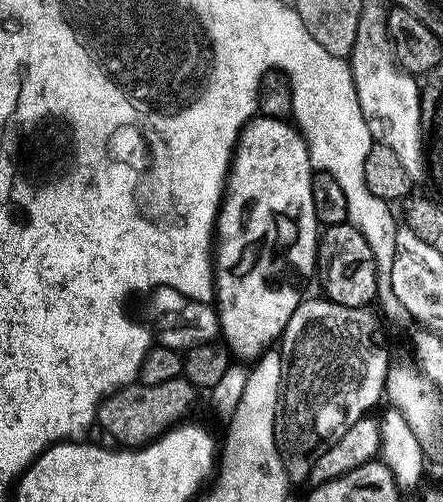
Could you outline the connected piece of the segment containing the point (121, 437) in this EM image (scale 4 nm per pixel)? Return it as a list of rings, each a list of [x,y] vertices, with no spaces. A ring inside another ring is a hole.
[[[185,376],[168,379],[168,383],[133,384],[123,384],[115,389],[98,407],[97,424],[99,426],[102,424],[103,431],[111,433],[119,441],[119,443],[117,442],[119,446],[149,445],[151,441],[157,441],[158,438],[183,424],[189,418],[186,416],[189,415],[190,408],[194,405],[196,390],[194,384],[187,381]]]

